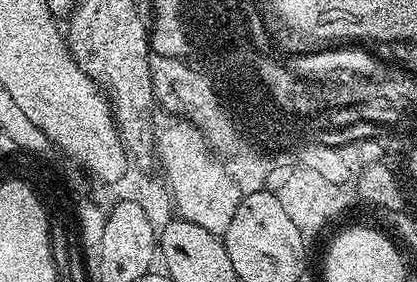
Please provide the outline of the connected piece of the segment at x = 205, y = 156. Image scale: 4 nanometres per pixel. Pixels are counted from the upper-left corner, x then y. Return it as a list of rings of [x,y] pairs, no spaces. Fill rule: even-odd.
[[[184,120],[171,123],[172,126],[158,131],[155,149],[174,209],[178,217],[222,236],[226,234],[229,223],[233,220],[233,212],[237,212],[239,207],[241,195],[237,185],[216,165],[207,140],[198,129]]]

